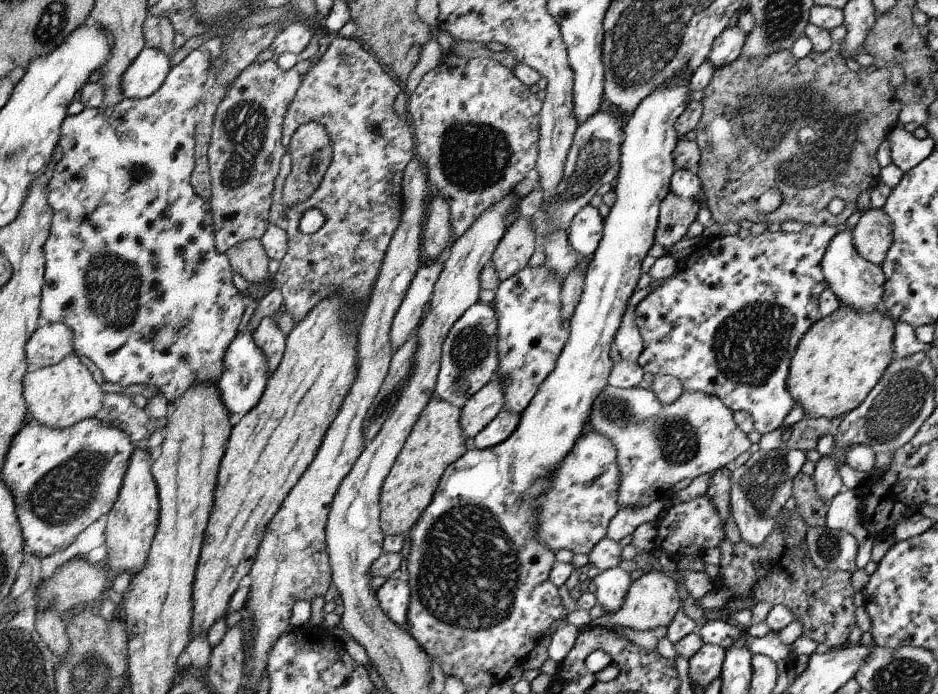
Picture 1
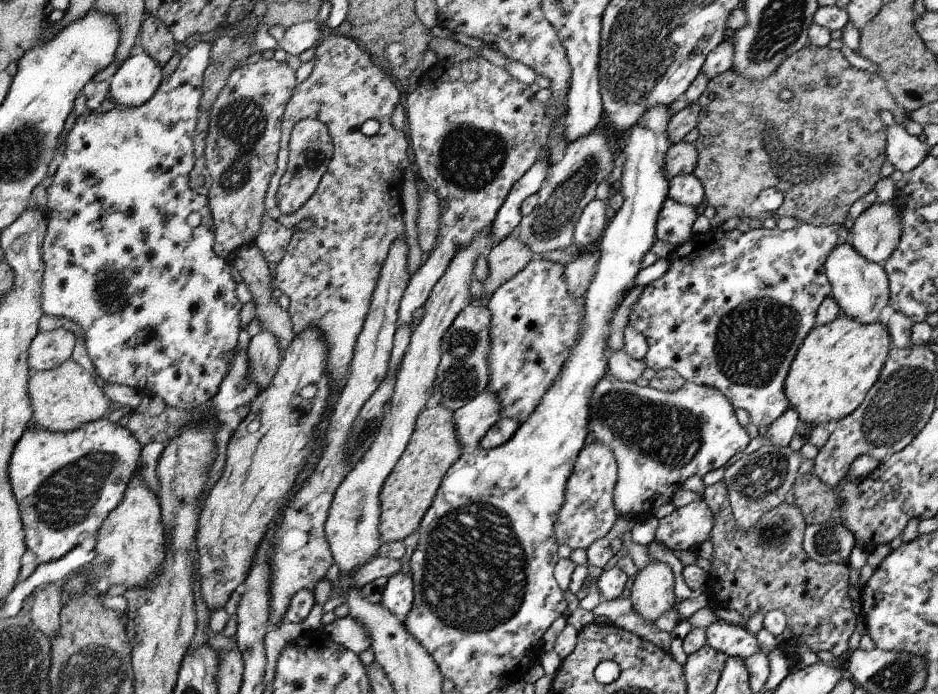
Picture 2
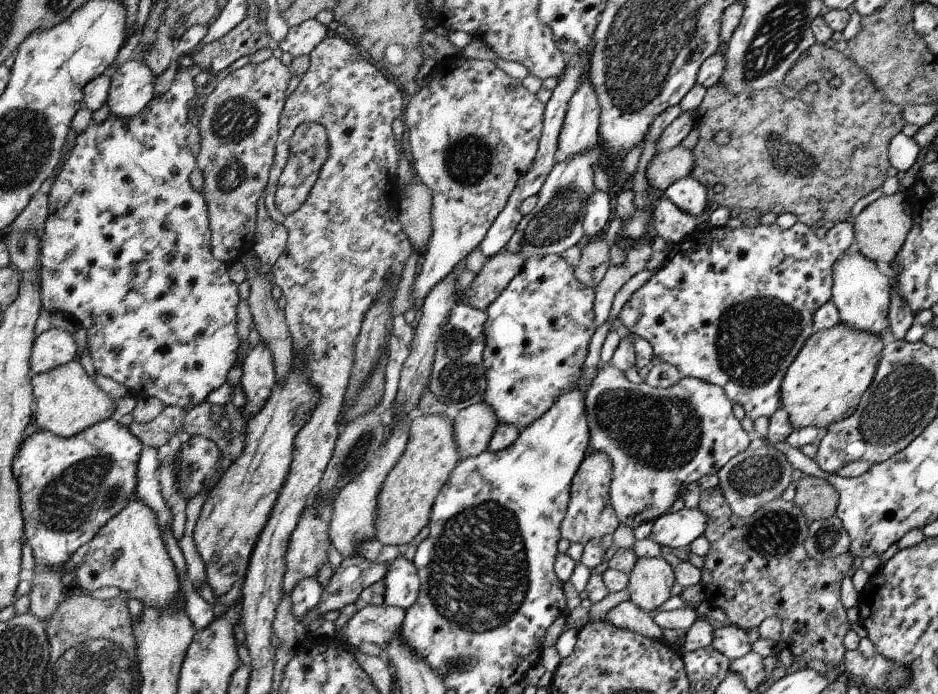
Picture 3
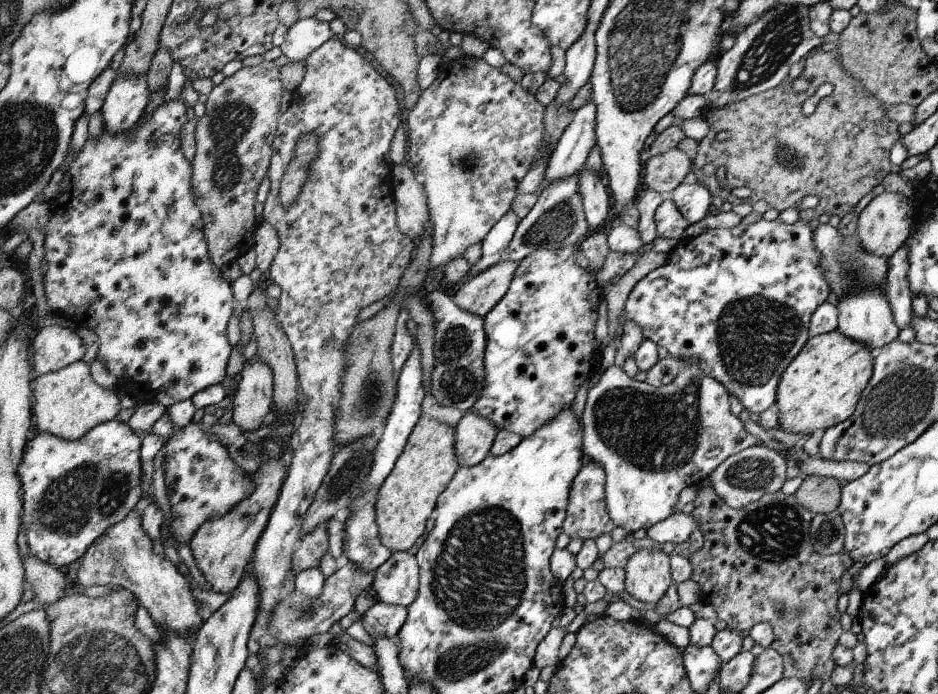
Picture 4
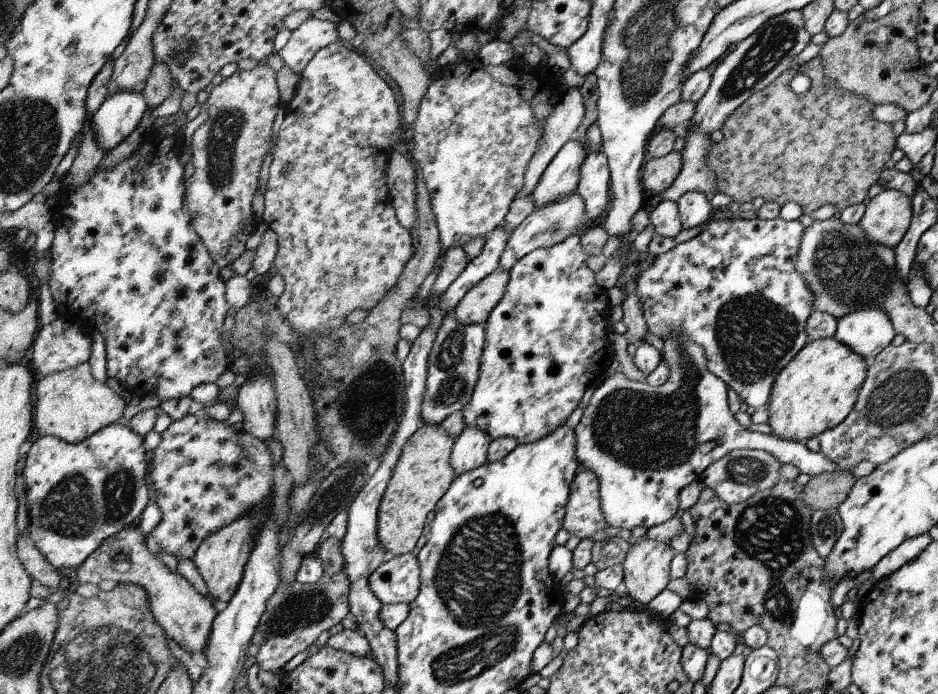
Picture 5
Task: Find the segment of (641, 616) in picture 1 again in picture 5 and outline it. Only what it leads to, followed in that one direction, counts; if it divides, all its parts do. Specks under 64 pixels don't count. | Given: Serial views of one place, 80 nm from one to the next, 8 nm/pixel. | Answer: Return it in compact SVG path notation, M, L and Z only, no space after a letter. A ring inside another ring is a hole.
M647 536L644 540L641 539L640 542L630 545L621 564L624 573L622 589L633 598L635 604L647 605L668 586L671 580L669 577L670 563L675 553L668 543L661 543Z

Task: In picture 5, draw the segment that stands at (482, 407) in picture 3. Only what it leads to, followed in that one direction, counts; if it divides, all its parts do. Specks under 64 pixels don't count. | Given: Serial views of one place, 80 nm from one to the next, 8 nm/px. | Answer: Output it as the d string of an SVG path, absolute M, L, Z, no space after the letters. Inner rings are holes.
M465 426L453 447L452 468L456 476L477 469L487 462L490 438L483 430Z

